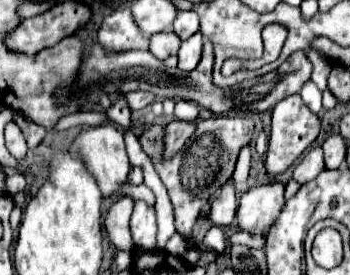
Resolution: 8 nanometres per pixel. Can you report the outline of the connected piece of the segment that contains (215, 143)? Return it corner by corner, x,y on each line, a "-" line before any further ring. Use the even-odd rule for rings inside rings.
219,115
205,121
199,121
197,131
193,139
189,139
181,151
175,153
175,157
165,159
165,145
157,149
145,151
155,171
159,173
163,185
169,191
171,203
175,207
175,225
177,233
185,239
191,237
193,225
201,215
201,209
207,205
209,197
219,191
219,187
233,175
237,153
243,145
249,145
253,135
253,121
249,117
231,117
231,115

